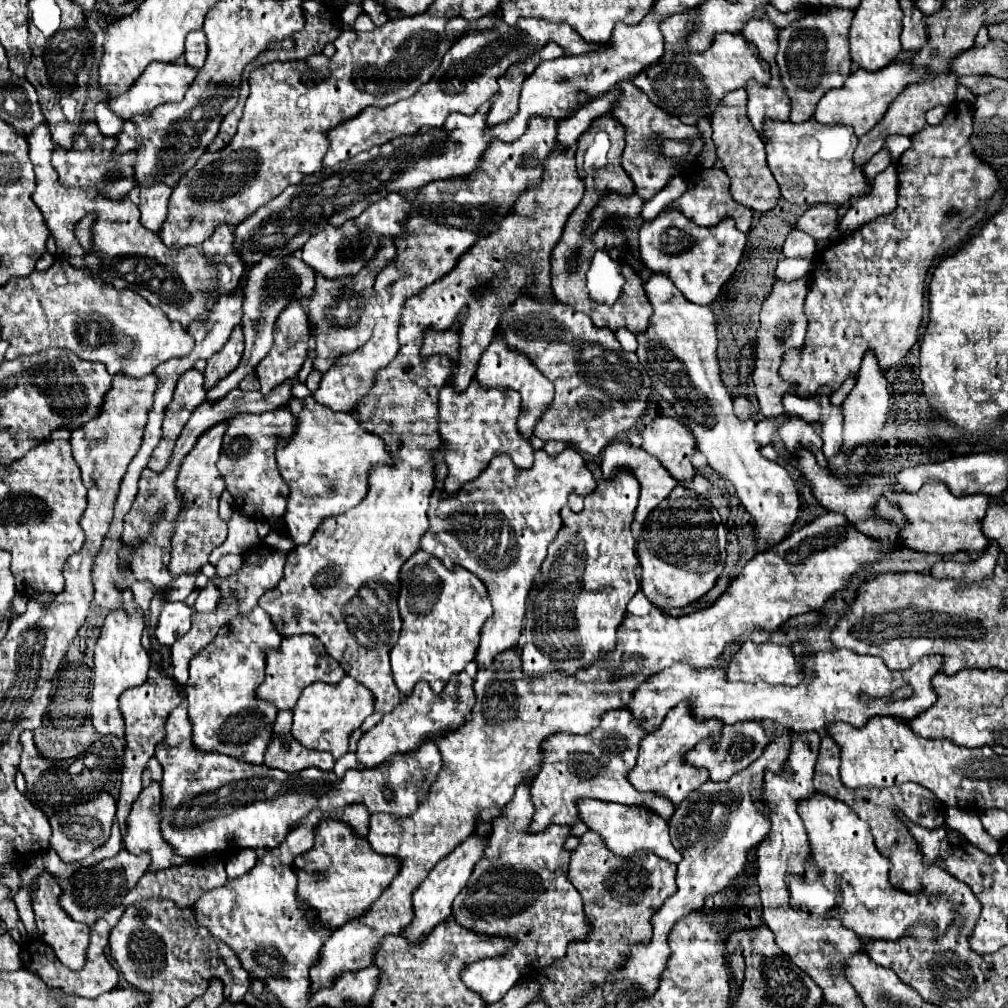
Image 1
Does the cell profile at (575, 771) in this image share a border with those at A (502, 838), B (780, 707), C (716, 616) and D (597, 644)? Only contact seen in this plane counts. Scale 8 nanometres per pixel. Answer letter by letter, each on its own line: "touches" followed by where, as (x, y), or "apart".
A: touches (534, 813)
B: touches (638, 718)
C: touches (572, 733)
D: apart

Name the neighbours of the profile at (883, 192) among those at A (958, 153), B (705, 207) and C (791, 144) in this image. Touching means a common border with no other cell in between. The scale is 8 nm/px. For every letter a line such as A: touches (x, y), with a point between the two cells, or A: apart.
A: touches (885, 214)
B: apart
C: touches (863, 196)

